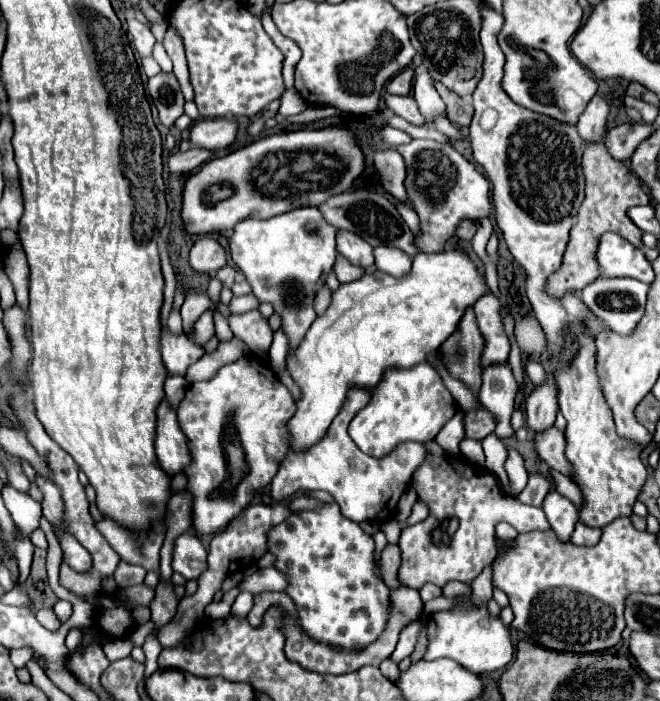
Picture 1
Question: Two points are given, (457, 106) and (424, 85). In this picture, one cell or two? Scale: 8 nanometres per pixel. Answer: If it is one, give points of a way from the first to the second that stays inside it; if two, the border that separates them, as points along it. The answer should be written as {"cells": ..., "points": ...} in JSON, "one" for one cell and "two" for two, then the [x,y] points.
{"cells":"two","points":[[435,82],[435,87],[438,91],[438,94],[440,94],[442,100],[446,103],[447,117]]}

